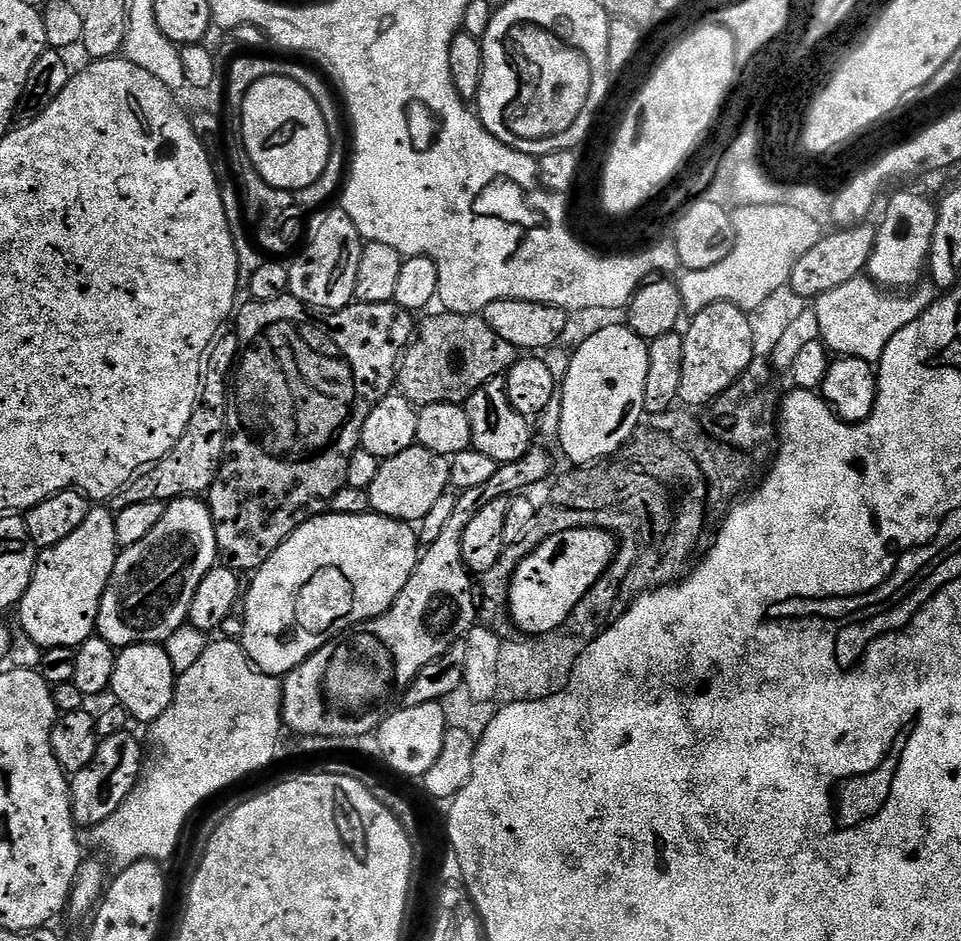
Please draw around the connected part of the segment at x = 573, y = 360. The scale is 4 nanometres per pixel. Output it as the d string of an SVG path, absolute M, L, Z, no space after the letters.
M611 326L607 327L606 330L601 330L598 334L594 334L593 337L586 339L576 349L576 353L571 353L568 369L564 375L562 381L562 387L558 392L558 405L561 408L561 426L560 434L558 437L558 445L564 451L564 456L568 460L573 460L576 466L592 466L597 462L596 460L604 460L607 456L612 456L620 447L622 449L629 443L632 438L633 432L637 431L641 427L640 416L645 415L644 410L644 399L646 398L646 370L650 366L650 358L648 357L648 345L649 341L643 340L638 334L634 334L632 329L627 326Z

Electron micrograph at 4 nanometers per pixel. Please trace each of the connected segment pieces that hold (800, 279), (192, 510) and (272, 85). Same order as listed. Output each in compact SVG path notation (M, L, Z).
M861 222L832 231L836 232L829 236L828 233L821 235L818 246L814 246L814 250L806 250L806 254L798 258L787 283L794 295L809 298L821 296L857 279L867 269L868 259L871 258L875 246L876 228L872 224L868 225L868 222Z
M182 496L179 500L171 501L171 503L165 507L158 526L154 526L154 530L150 530L150 534L146 534L146 538L142 538L142 542L134 542L134 546L123 549L123 551L117 555L116 565L112 571L112 576L108 579L108 585L106 586L104 597L100 603L100 613L96 619L96 632L103 640L110 642L112 647L117 650L128 648L131 644L164 644L176 630L186 624L188 611L192 605L192 599L198 590L198 586L202 582L202 578L206 578L206 574L209 570L217 567L217 564L218 553L216 551L216 539L214 538L214 522L212 521L212 512L208 509L207 503L205 503L203 499L194 496Z
M267 76L254 82L242 102L238 119L244 135L243 151L256 165L256 173L270 186L293 192L318 182L322 170L326 170L333 140L318 102L314 102L311 92L300 85L299 79Z

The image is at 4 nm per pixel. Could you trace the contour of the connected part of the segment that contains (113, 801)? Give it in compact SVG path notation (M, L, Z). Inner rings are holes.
M125 730L118 734L103 737L100 745L96 747L96 753L90 762L90 766L71 773L72 820L76 823L77 829L91 830L97 828L102 822L106 822L106 818L110 818L110 814L114 814L114 810L118 810L118 806L122 806L122 802L126 802L126 798L135 790L136 783L140 781L146 767L146 748L144 744L143 748L130 733L131 731Z

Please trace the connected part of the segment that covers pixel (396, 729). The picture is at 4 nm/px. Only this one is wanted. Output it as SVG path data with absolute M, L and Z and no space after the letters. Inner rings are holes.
M439 702L435 704L419 704L418 706L397 707L389 711L384 721L374 733L376 744L380 747L380 756L400 776L416 776L422 778L430 766L442 754L442 738L449 727Z

